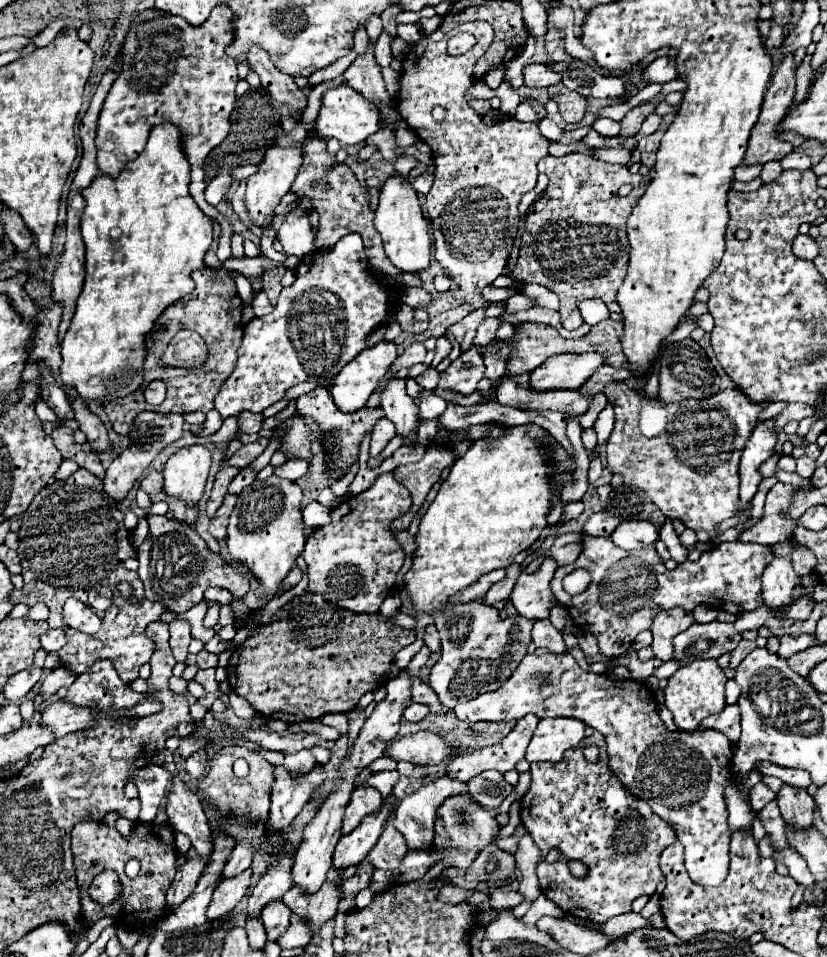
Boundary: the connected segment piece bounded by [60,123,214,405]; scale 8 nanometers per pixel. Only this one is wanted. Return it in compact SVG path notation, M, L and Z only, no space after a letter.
M166 123L166 125L158 125L158 127L152 129L150 139L148 139L148 145L142 151L142 155L138 155L138 159L130 161L126 165L126 169L116 179L112 179L108 175L100 175L100 177L96 177L92 181L92 185L86 191L82 191L82 195L86 199L86 211L82 215L82 239L86 243L86 283L84 283L84 289L82 289L82 293L78 297L76 315L74 315L74 319L70 323L70 329L68 329L66 337L60 343L60 347L62 347L60 377L62 377L62 383L64 385L76 389L78 397L84 403L96 401L100 405L106 405L106 403L110 403L110 401L114 401L118 397L126 397L126 395L134 393L144 383L142 367L144 367L144 361L146 361L146 339L154 331L154 323L156 323L158 315L162 315L162 311L168 305L176 303L178 299L182 299L184 295L188 295L194 289L194 281L192 281L190 273L204 267L204 255L206 255L208 247L212 245L214 231L212 231L212 221L200 211L200 207L190 197L188 185L190 185L190 163L188 163L188 159L182 153L180 133L174 129L174 125Z

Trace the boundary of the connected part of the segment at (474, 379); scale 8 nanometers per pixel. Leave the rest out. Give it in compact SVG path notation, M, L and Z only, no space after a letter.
M470 347L456 361L452 361L444 373L440 373L440 381L434 393L442 395L442 391L454 391L458 395L472 395L478 389L478 381L482 377L482 353L478 351L478 347Z

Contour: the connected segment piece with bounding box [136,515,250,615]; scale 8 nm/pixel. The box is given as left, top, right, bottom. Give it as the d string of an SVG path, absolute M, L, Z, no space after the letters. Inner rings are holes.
M148 515L146 519L150 525L150 535L136 555L140 561L138 575L150 601L158 601L168 611L182 615L190 607L198 605L204 599L204 591L214 585L228 589L234 599L242 599L248 593L250 579L240 569L226 563L218 553L212 553L194 527L182 521L170 521L164 515Z

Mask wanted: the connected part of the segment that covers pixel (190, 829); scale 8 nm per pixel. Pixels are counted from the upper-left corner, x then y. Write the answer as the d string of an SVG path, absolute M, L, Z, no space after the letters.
M162 749L154 755L158 765L164 765L172 773L172 787L168 793L166 815L170 825L192 839L194 849L202 859L210 857L212 851L212 833L206 819L206 813L200 805L200 799L190 787L180 779L180 773L174 763L174 755L168 749Z

